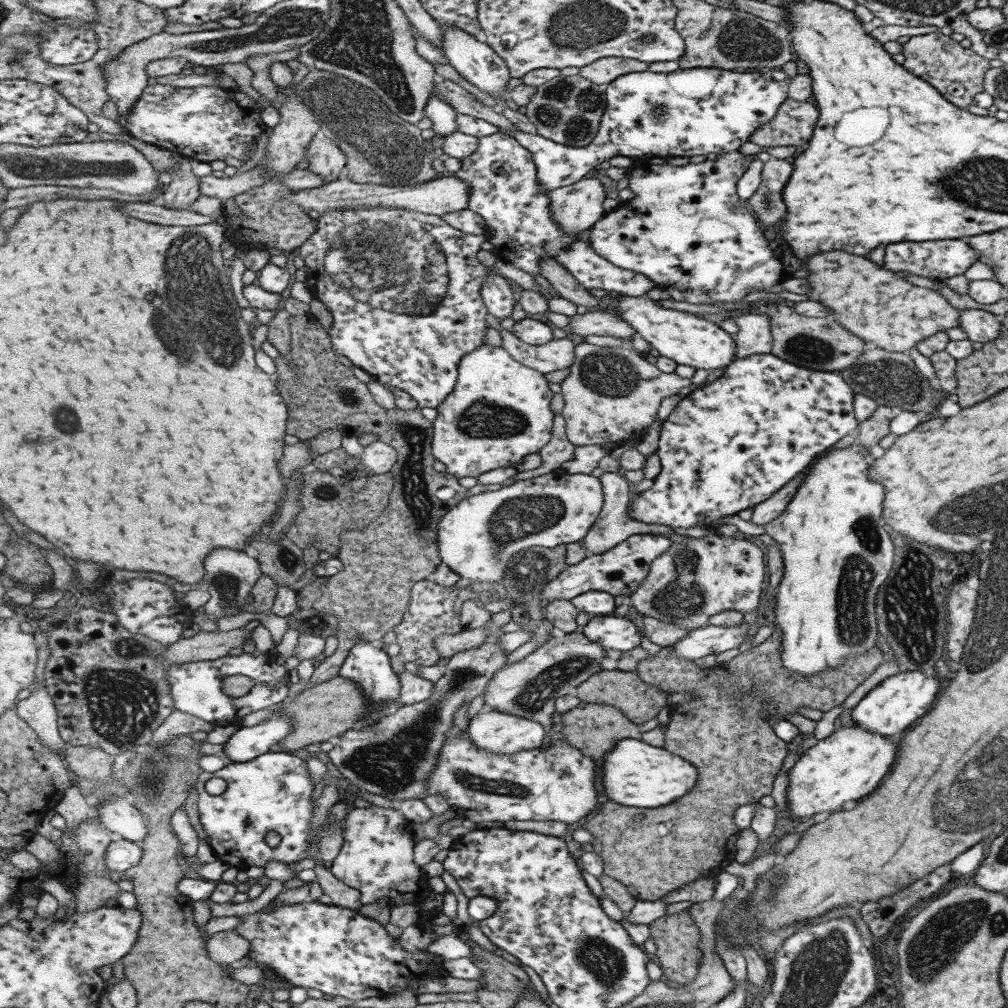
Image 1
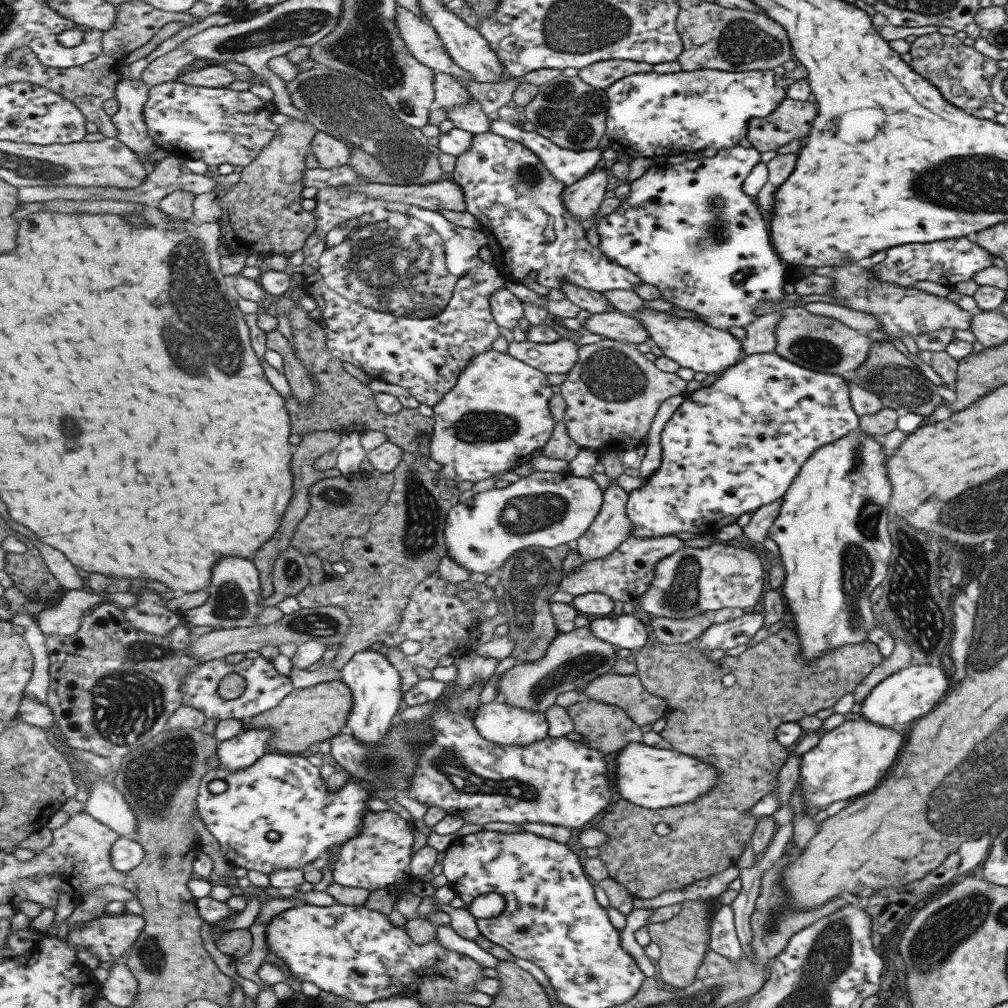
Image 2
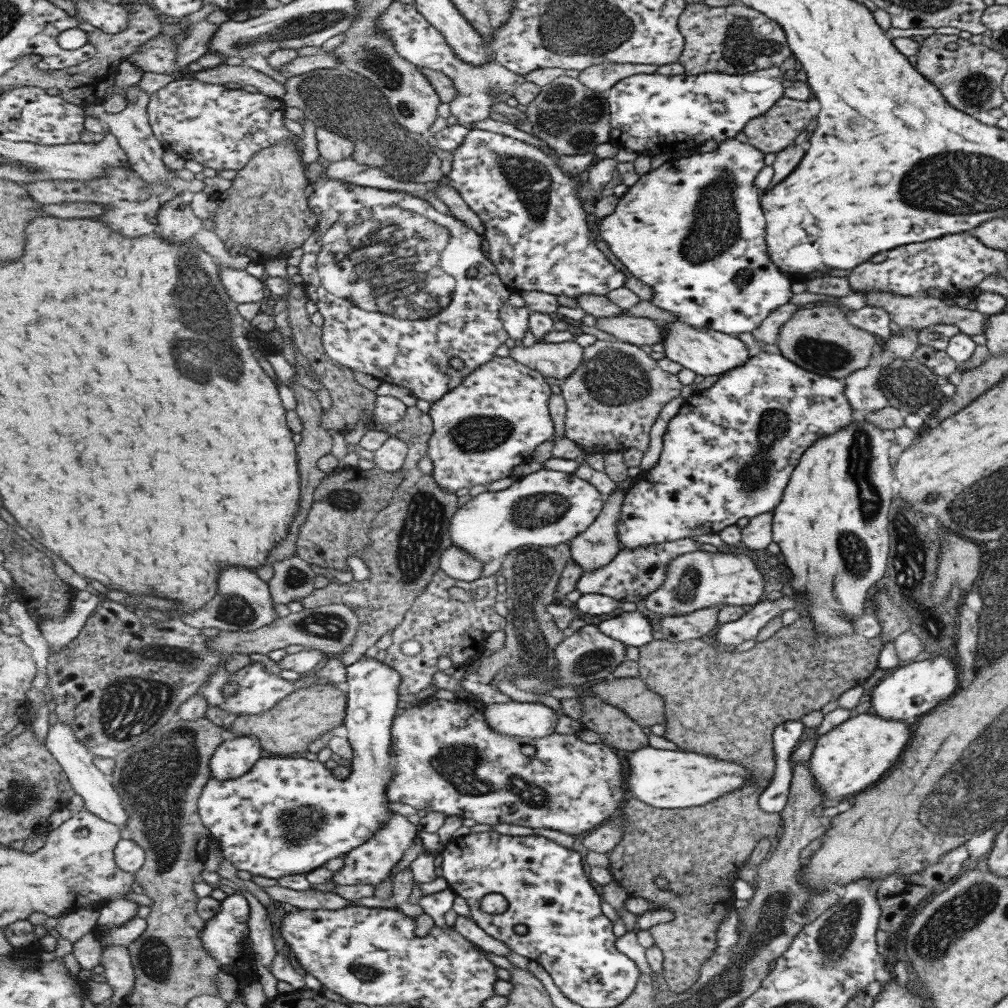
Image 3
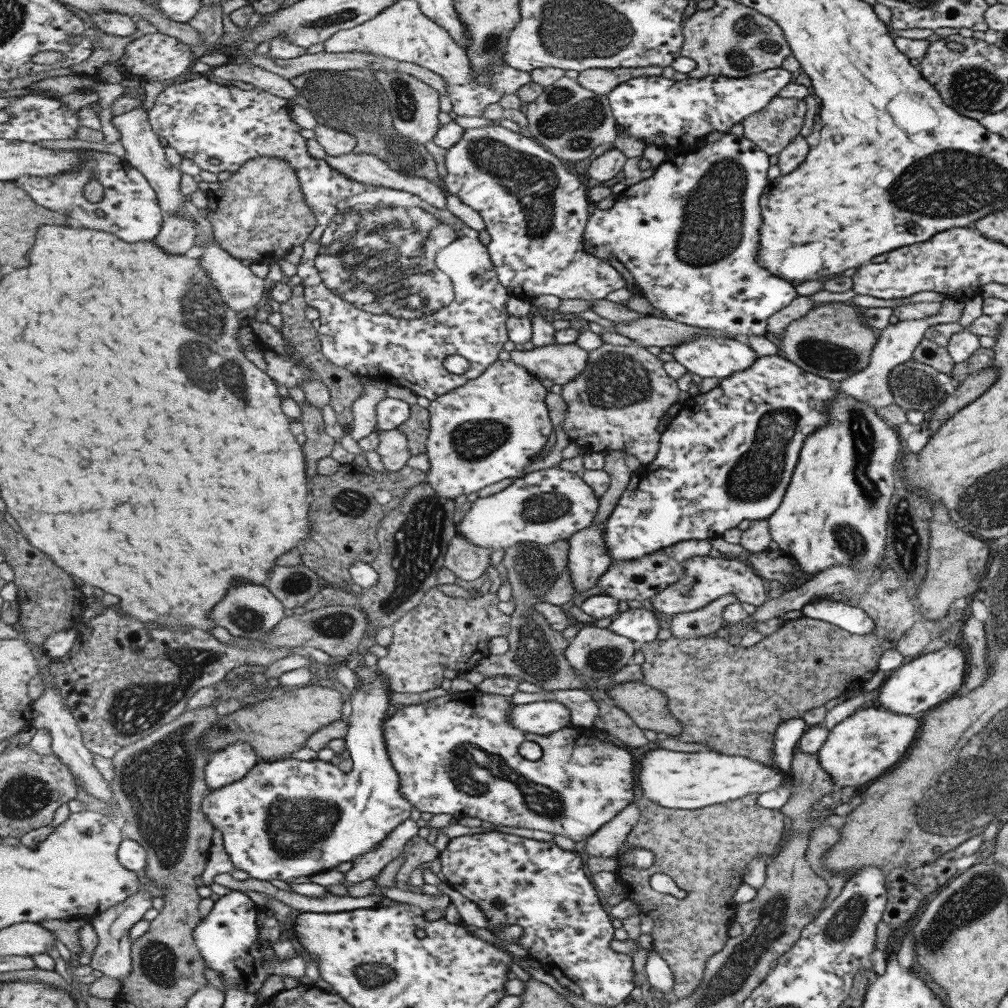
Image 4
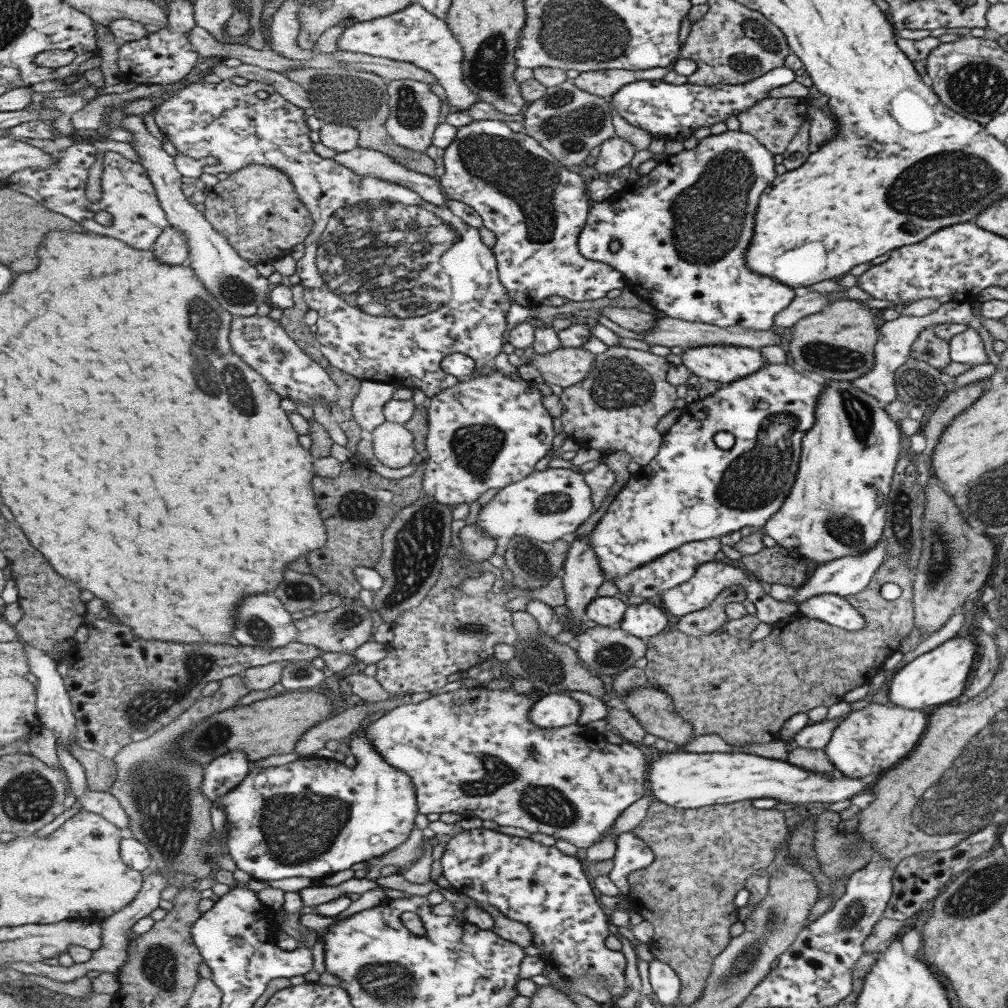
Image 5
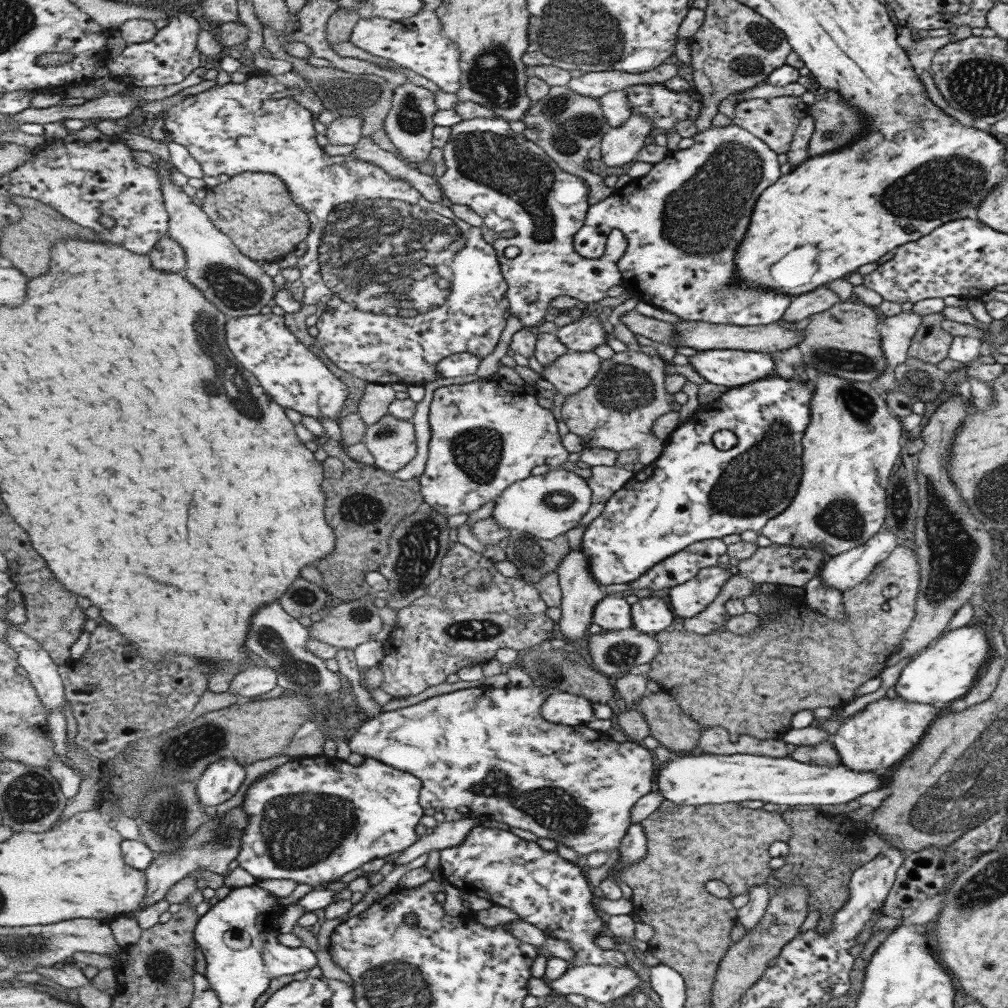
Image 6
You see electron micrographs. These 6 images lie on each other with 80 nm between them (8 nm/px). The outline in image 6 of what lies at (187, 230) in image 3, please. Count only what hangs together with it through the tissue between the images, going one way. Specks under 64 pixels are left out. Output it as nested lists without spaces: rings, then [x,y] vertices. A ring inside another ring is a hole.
[[[168,235],[155,245],[149,256],[156,269],[162,271],[183,272],[187,266],[186,250],[173,237]]]

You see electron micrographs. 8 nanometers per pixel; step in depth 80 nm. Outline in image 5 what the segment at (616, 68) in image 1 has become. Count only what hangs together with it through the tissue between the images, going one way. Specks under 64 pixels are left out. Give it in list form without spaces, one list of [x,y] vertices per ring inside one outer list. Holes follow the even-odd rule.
[[[655,67],[647,70],[607,69],[592,70],[580,73],[574,80],[575,86],[598,95],[601,98],[611,98],[625,85],[643,80],[659,81],[670,70],[668,67]]]

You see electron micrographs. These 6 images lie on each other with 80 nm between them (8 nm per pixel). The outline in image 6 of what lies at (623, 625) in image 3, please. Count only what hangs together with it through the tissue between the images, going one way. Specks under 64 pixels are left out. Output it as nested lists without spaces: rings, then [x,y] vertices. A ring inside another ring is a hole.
[[[649,596],[640,599],[630,606],[630,610],[630,617],[633,619],[631,628],[643,634],[657,634],[673,622],[667,604],[659,598]]]

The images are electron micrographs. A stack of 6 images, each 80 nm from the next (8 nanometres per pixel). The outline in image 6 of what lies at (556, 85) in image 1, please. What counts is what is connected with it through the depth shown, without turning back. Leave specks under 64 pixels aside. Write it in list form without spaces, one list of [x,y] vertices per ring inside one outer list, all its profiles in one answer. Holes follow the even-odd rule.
[[[568,85],[551,87],[550,94],[533,104],[523,122],[526,126],[523,132],[527,138],[541,146],[563,170],[570,171],[587,182],[589,186],[587,202],[590,206],[609,198],[615,192],[615,187],[607,187],[599,175],[584,168],[589,160],[591,148],[600,146],[612,128],[603,114],[599,99],[581,96]]]

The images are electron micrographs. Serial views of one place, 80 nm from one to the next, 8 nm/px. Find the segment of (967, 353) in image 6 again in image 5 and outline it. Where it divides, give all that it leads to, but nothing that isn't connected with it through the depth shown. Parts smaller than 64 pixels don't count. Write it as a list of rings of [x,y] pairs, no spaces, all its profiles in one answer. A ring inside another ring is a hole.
[[[966,324],[966,329],[948,340],[948,355],[951,362],[960,365],[979,365],[987,362],[980,334]]]

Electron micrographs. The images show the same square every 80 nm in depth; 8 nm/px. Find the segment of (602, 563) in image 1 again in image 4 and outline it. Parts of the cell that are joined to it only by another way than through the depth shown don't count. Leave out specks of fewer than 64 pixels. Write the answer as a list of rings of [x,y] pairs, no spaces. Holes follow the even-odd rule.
[[[684,540],[676,542],[671,546],[654,550],[639,558],[627,560],[627,562],[615,562],[615,564],[609,567],[607,574],[603,574],[599,578],[597,586],[603,589],[606,595],[613,596],[622,604],[631,600],[640,602],[655,596],[655,594],[659,594],[661,590],[665,590],[667,586],[677,582],[683,576],[685,560],[694,556],[709,555],[710,550],[711,545],[709,545],[708,540]]]

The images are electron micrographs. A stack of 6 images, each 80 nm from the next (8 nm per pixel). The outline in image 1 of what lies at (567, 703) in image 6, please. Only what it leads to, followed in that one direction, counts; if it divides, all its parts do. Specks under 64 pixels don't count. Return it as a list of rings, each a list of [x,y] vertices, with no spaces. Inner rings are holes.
[[[487,709],[471,718],[467,729],[479,748],[495,754],[539,748],[547,734],[546,727],[536,720]]]

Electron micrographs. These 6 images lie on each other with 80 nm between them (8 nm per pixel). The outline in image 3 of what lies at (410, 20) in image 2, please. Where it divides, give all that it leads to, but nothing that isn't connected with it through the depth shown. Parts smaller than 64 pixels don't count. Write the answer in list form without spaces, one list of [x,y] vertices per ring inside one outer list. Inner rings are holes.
[[[394,1],[394,4],[379,16],[378,31],[383,31],[394,40],[396,49],[403,58],[421,68],[432,68],[444,72],[453,80],[453,84],[457,87],[457,99],[450,103],[450,114],[455,117],[457,125],[469,127],[477,121],[489,119],[494,96],[509,94],[513,97],[517,87],[525,84],[525,75],[513,72],[499,62],[490,61],[481,66],[463,62],[455,54],[445,35],[418,11],[415,3],[405,4]],[[491,90],[494,91],[492,96]]]

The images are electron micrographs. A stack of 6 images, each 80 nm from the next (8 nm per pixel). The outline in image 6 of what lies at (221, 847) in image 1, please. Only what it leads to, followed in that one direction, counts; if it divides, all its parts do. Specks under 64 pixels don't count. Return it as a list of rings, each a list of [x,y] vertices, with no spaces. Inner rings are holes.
[[[323,753],[321,756],[314,757],[298,757],[284,765],[281,765],[276,771],[269,773],[266,777],[259,776],[253,781],[244,794],[244,811],[248,814],[249,824],[245,829],[245,838],[243,847],[237,858],[241,868],[250,873],[255,879],[263,880],[279,880],[280,878],[289,878],[297,884],[309,884],[313,889],[331,889],[331,887],[340,888],[338,883],[341,876],[345,876],[347,872],[357,870],[359,866],[375,860],[375,858],[385,858],[393,852],[405,851],[406,848],[415,846],[420,838],[415,834],[415,826],[419,824],[421,816],[423,816],[423,807],[420,802],[420,790],[422,782],[414,774],[405,770],[399,770],[381,760],[373,757],[364,757],[364,761],[358,766],[352,766],[347,761],[341,761],[337,757],[329,757]]]

